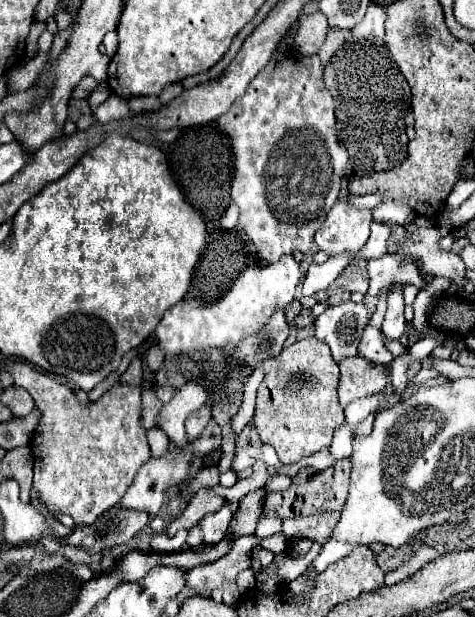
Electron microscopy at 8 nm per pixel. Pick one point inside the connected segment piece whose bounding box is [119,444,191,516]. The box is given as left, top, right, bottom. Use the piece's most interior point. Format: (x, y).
(146, 493)

